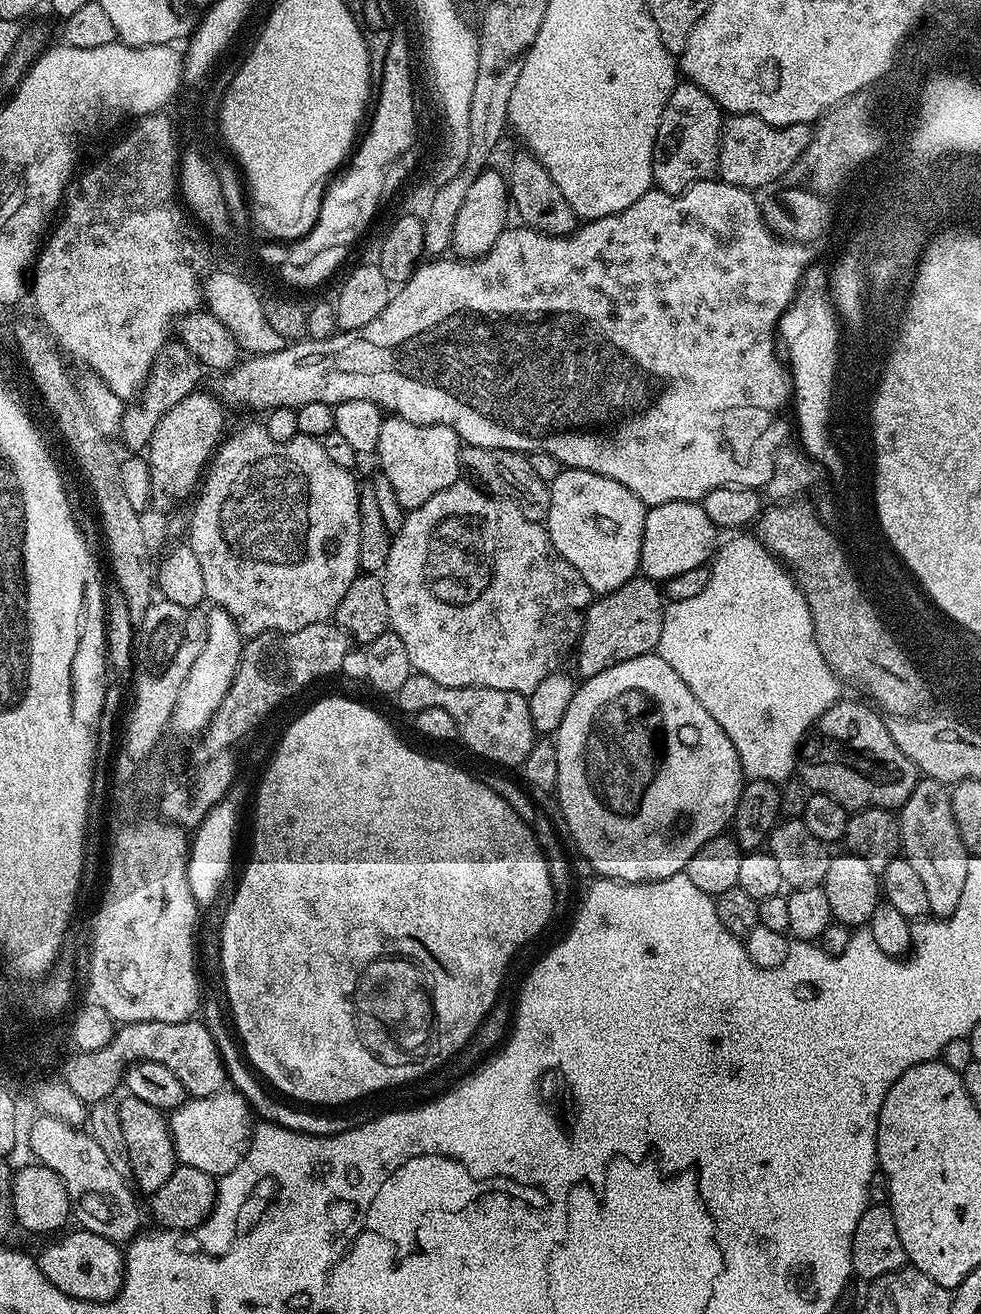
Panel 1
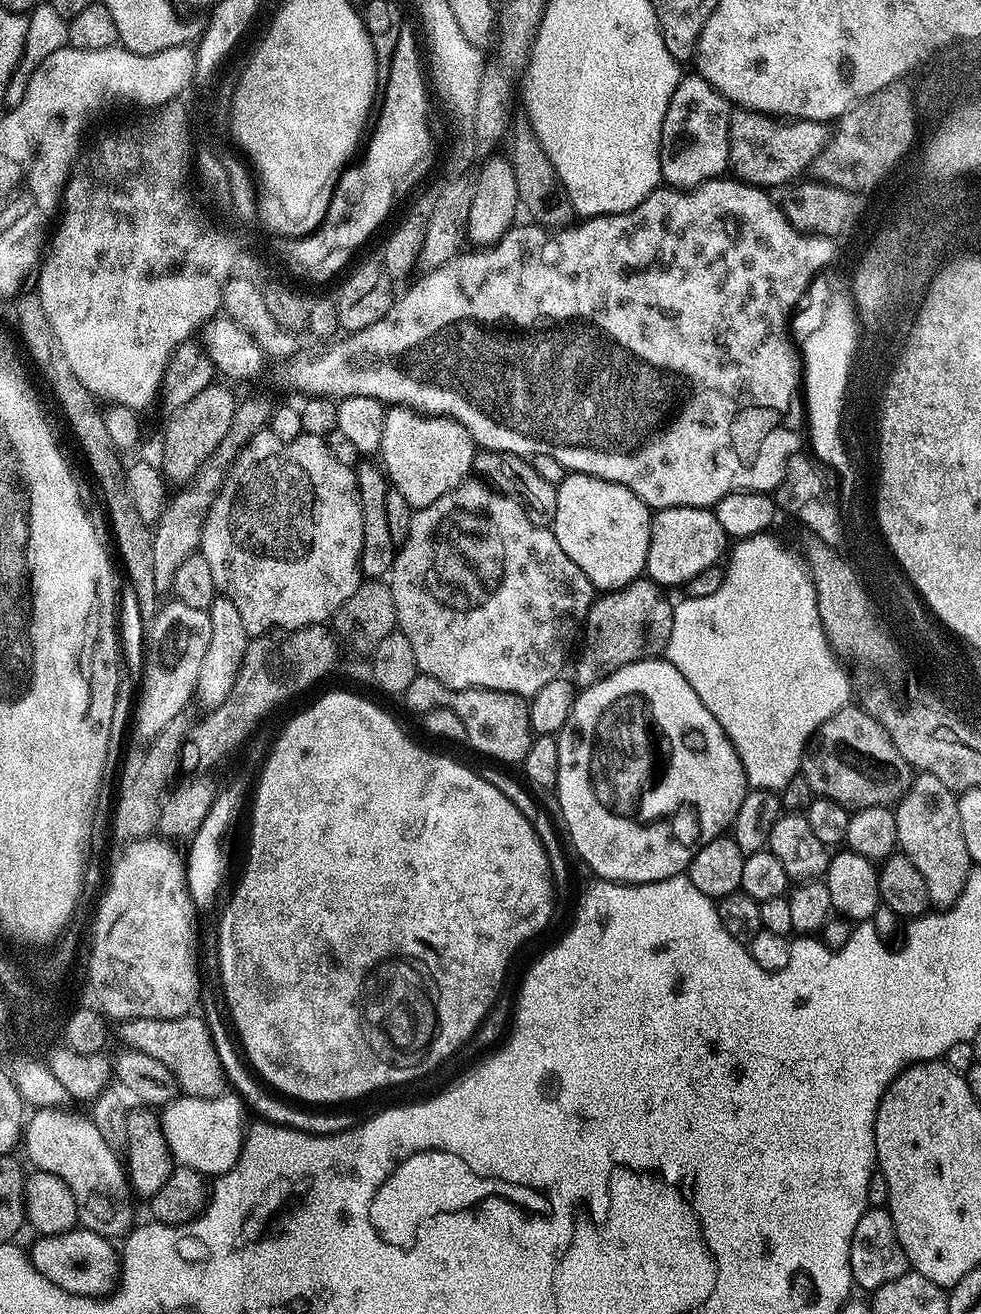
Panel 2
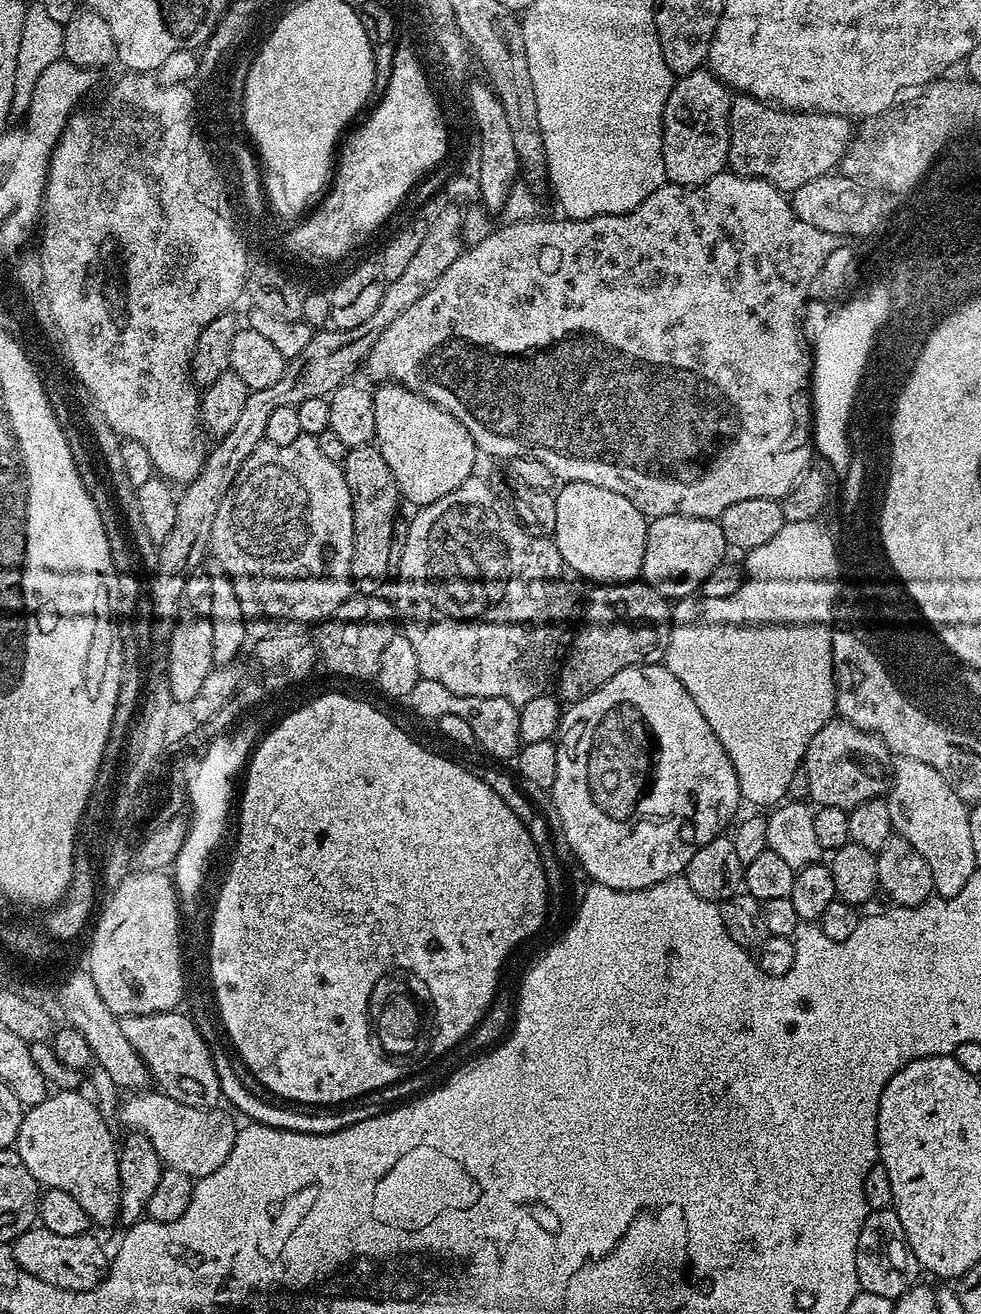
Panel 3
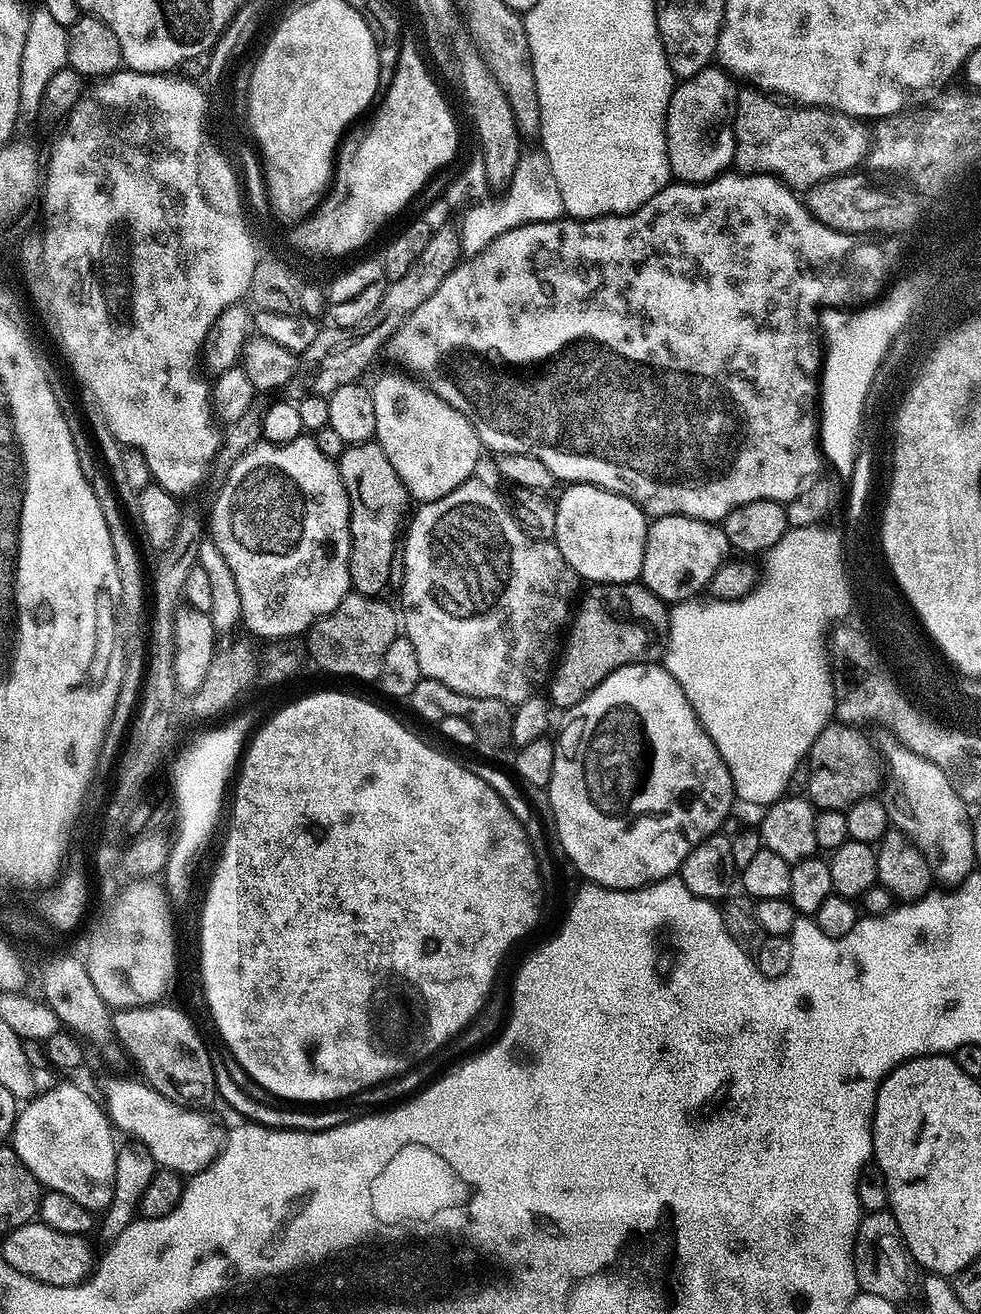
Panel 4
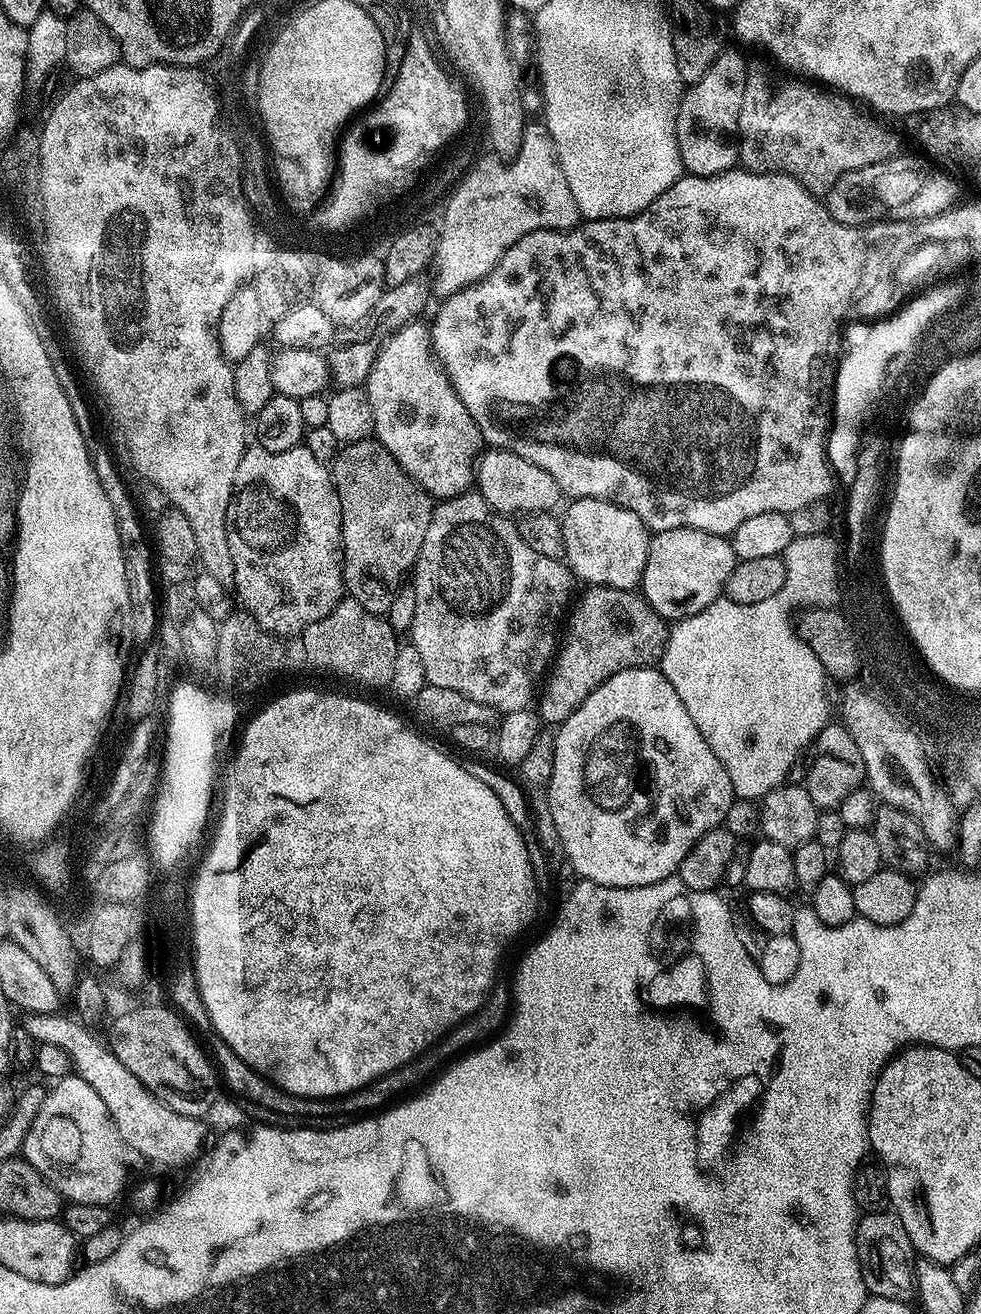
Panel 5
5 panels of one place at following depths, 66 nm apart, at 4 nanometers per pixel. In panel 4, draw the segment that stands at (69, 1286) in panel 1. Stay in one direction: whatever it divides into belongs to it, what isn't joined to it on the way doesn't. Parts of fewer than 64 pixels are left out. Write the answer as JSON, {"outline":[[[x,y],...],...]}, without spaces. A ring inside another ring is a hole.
{"outline":[[[46,1223],[23,1224],[7,1233],[3,1240],[2,1259],[14,1266],[14,1270],[43,1284],[63,1288],[74,1286],[87,1280],[94,1271],[94,1256],[92,1260],[92,1248],[87,1244],[88,1240],[84,1236],[62,1233]]]}

